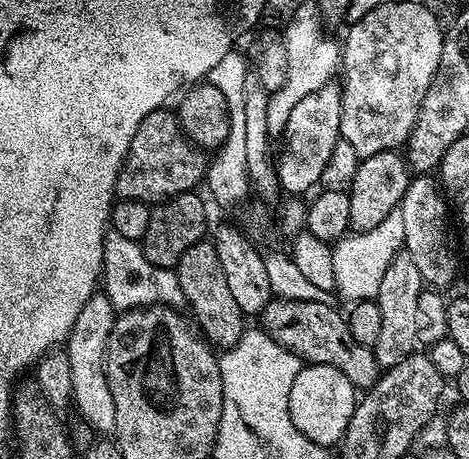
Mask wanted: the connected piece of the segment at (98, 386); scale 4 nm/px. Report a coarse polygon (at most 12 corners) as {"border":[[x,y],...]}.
{"border":[[98,293],[83,305],[63,352],[75,409],[113,431],[105,350],[115,312]]}

